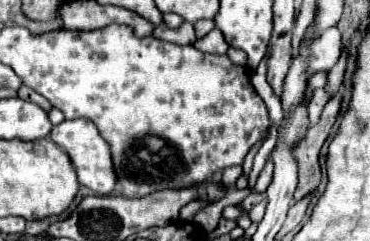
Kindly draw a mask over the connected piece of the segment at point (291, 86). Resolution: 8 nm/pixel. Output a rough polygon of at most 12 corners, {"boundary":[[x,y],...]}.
{"boundary":[[333,26],[303,40],[285,80],[281,102],[301,102],[307,78],[335,66],[341,34]]}

